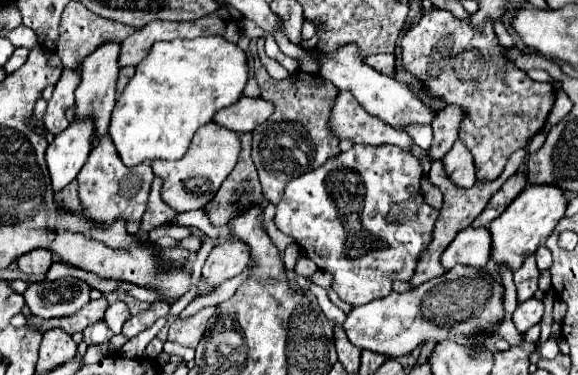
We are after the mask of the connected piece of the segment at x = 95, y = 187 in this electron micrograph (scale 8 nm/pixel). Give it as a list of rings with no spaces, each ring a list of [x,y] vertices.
[[[106,134],[100,138],[98,146],[88,156],[88,162],[78,174],[80,182],[80,200],[84,204],[84,216],[98,220],[98,222],[110,222],[118,216],[128,220],[128,230],[136,232],[140,228],[142,214],[146,210],[146,198],[150,192],[150,184],[154,180],[150,162],[142,162],[134,168],[128,168],[122,158],[118,156],[112,138]]]

